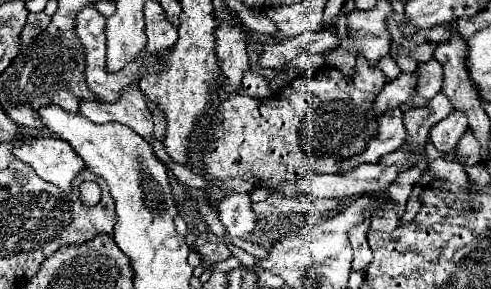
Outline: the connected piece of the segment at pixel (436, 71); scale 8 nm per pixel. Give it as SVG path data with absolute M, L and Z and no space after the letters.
M431 59L427 63L417 65L417 93L425 99L433 99L443 85L443 67L437 59Z

